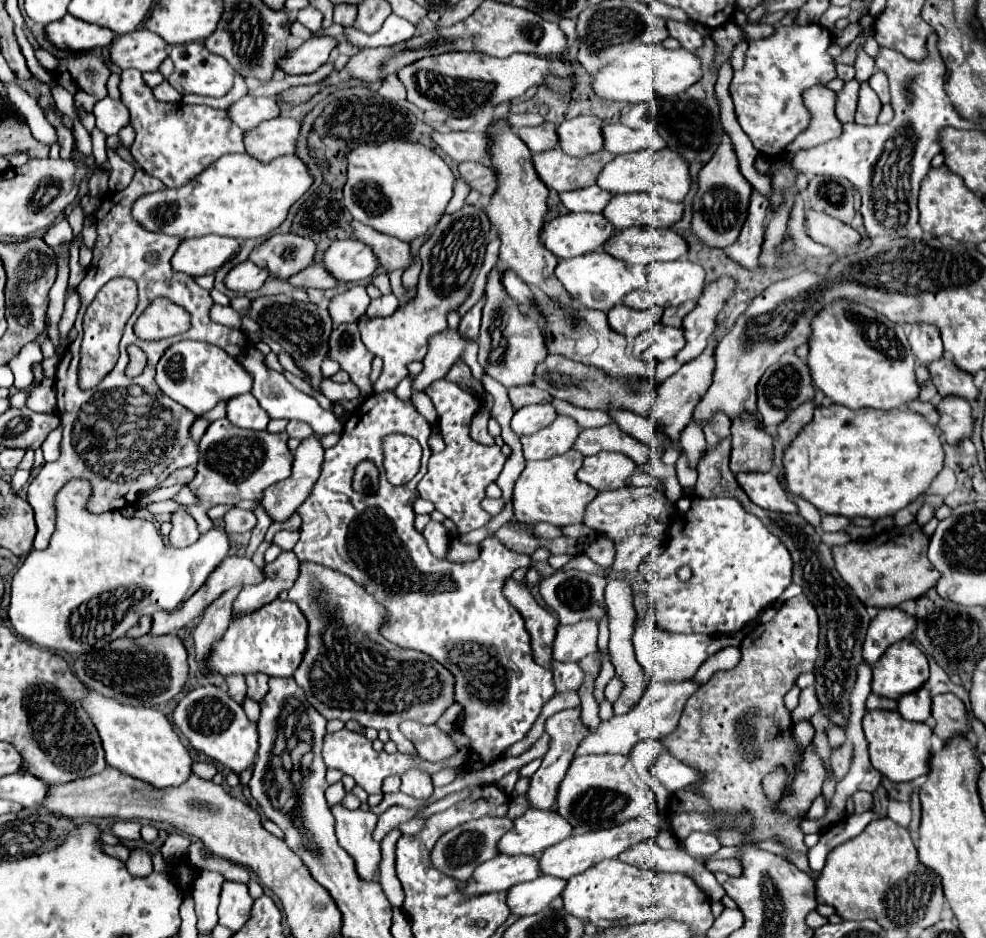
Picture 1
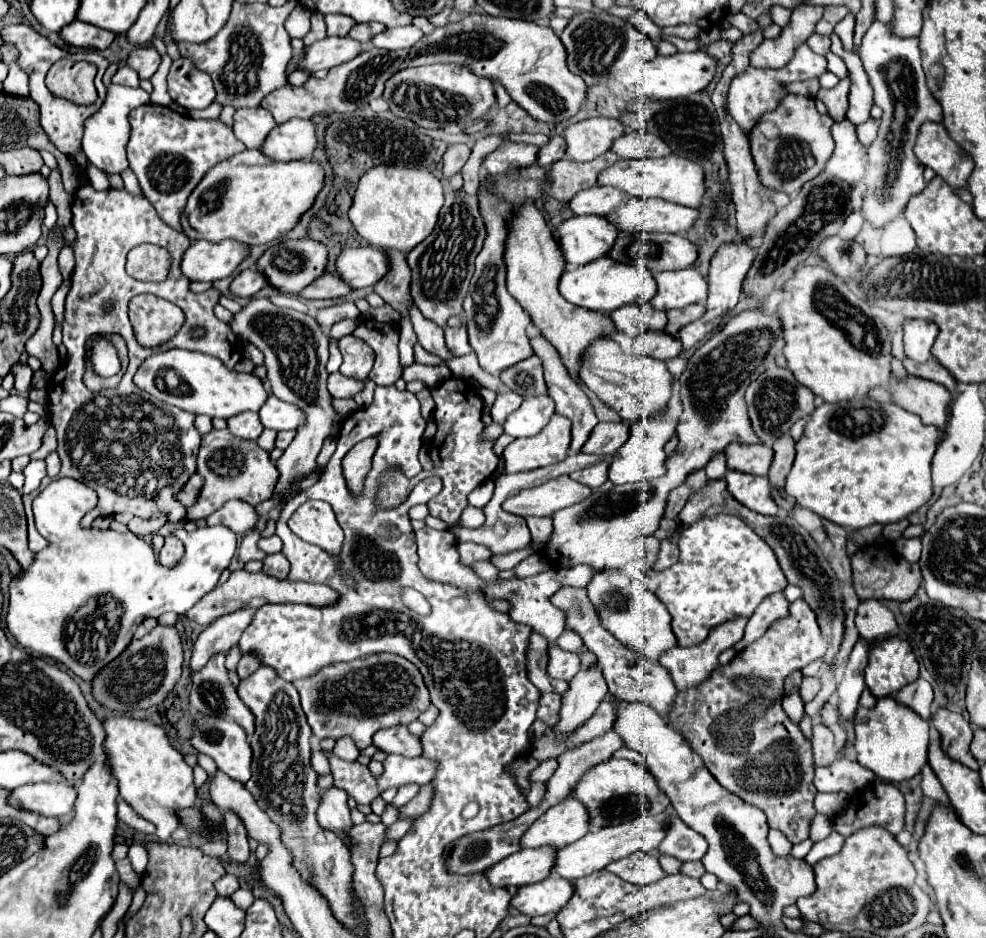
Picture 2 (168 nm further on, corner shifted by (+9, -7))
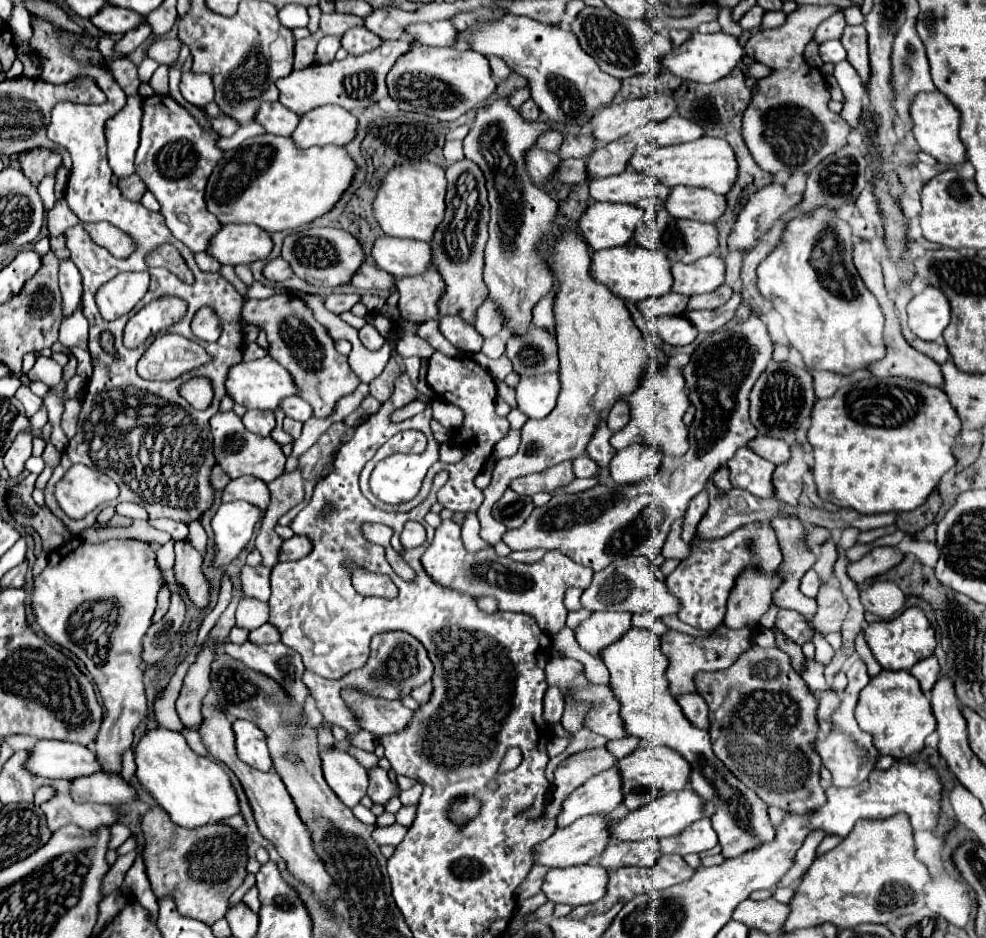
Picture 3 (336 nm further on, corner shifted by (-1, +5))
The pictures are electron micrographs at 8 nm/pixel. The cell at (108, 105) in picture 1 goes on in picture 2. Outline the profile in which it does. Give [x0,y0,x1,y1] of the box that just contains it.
[82,84,150,174]

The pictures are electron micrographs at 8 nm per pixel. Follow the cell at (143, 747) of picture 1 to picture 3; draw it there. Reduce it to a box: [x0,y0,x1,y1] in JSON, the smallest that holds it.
[134,726,240,828]

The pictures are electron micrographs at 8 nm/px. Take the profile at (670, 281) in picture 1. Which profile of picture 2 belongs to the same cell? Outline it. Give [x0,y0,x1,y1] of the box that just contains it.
[650,268,708,310]

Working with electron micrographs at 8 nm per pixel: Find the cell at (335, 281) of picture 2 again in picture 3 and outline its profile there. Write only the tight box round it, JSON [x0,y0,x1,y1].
[350,264,392,290]

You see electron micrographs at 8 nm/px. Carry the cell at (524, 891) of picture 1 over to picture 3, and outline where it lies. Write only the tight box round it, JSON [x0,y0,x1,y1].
[542,866,608,904]

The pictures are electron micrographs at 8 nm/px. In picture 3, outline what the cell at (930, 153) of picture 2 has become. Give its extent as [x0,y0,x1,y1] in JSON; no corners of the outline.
[910,92,966,166]

